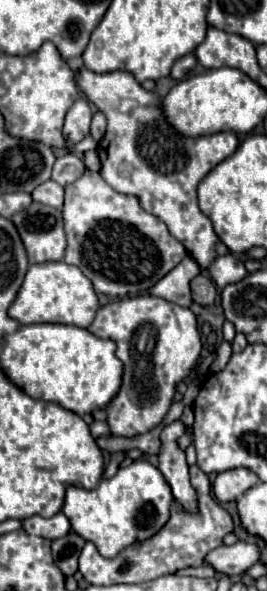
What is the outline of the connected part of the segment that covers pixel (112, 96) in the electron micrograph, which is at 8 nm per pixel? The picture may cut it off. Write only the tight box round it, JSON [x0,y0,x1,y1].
[77,68,237,270]

